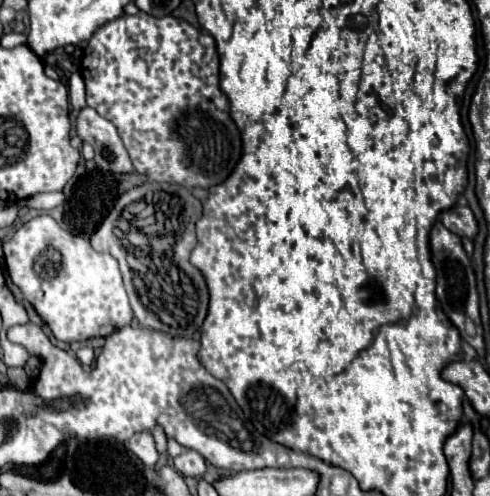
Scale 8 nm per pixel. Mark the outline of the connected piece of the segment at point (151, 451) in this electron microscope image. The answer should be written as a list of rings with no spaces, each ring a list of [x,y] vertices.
[[[141,431],[141,433],[135,433],[135,437],[131,437],[129,441],[129,449],[145,463],[145,465],[155,465],[157,459],[159,459],[159,453],[155,449],[155,441],[153,441],[153,435],[149,431]]]

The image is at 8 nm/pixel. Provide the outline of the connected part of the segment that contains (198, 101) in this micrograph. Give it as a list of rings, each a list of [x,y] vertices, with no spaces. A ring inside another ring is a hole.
[[[139,11],[137,15],[125,15],[121,19],[115,19],[107,25],[103,25],[101,29],[95,31],[95,35],[89,39],[87,51],[83,51],[83,59],[81,59],[81,75],[85,79],[85,87],[87,87],[87,105],[93,107],[101,117],[109,119],[117,131],[119,131],[119,137],[123,139],[125,143],[125,149],[129,151],[129,157],[131,157],[131,163],[135,167],[137,173],[145,175],[149,181],[171,181],[171,183],[179,183],[187,189],[195,189],[195,187],[201,187],[201,189],[209,189],[213,185],[219,185],[223,183],[231,173],[233,169],[237,167],[239,159],[241,159],[241,153],[243,153],[243,145],[241,145],[241,135],[239,135],[239,129],[235,125],[235,121],[229,117],[229,99],[227,95],[219,89],[219,77],[217,77],[217,69],[219,69],[219,57],[217,57],[217,49],[215,49],[215,39],[205,33],[205,31],[199,31],[197,27],[193,27],[191,23],[183,21],[183,19],[175,19],[175,17],[153,17],[145,11]],[[143,29],[155,29],[151,33],[151,37],[145,37],[141,31]],[[197,109],[197,125],[187,125],[187,115],[191,111]]]

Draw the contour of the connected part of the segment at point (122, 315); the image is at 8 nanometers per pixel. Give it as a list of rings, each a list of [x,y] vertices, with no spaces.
[[[39,215],[23,223],[15,231],[15,235],[3,243],[3,253],[9,277],[21,289],[23,297],[35,307],[39,317],[49,325],[49,329],[59,341],[73,343],[73,341],[87,341],[93,337],[107,337],[117,329],[129,327],[133,323],[135,315],[125,293],[117,259],[111,257],[109,253],[95,251],[87,239],[59,227],[53,217]]]

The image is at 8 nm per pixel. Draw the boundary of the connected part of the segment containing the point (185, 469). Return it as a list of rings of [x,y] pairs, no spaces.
[[[183,449],[183,453],[177,455],[173,461],[175,461],[175,469],[177,469],[181,475],[185,475],[185,477],[195,477],[195,479],[199,479],[199,477],[203,477],[203,473],[207,471],[205,459],[203,459],[197,451],[193,451],[193,449]]]

